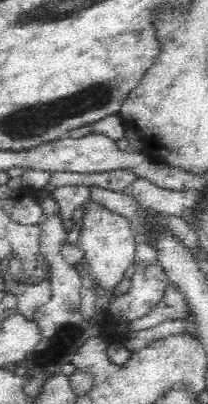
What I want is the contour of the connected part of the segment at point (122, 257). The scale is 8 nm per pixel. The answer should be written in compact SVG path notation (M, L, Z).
M90 198L91 201L85 203L81 213L80 237L77 247L85 260L91 262L92 277L99 282L99 287L114 288L123 280L123 274L134 261L137 235L135 235L135 229L132 228L133 223L128 218L109 209L100 201Z

